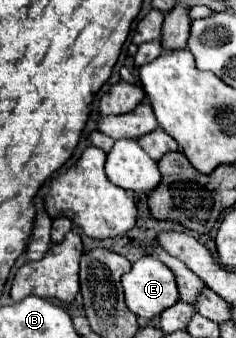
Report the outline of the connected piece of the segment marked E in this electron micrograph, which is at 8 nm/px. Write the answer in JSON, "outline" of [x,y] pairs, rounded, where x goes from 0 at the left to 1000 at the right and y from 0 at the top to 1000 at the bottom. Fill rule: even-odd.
{"outline":[[[610,757],[593,763],[559,799],[542,811],[517,817],[517,846],[525,846],[525,876],[534,876],[534,905],[593,941],[653,941],[678,923],[695,923],[703,911],[737,905],[763,888],[754,870],[754,846],[746,846],[746,822],[729,811],[729,799],[712,787],[695,787],[695,775],[678,775],[661,757]]]}

